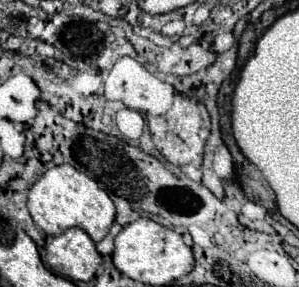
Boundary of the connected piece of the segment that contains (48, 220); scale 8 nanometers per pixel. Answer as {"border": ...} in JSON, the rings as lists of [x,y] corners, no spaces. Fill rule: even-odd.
{"border":[[[59,164],[43,172],[41,178],[29,190],[27,206],[35,224],[49,236],[57,236],[65,228],[77,226],[85,230],[93,240],[101,240],[115,218],[115,206],[111,198],[99,188],[93,178],[71,168],[69,164]]]}

